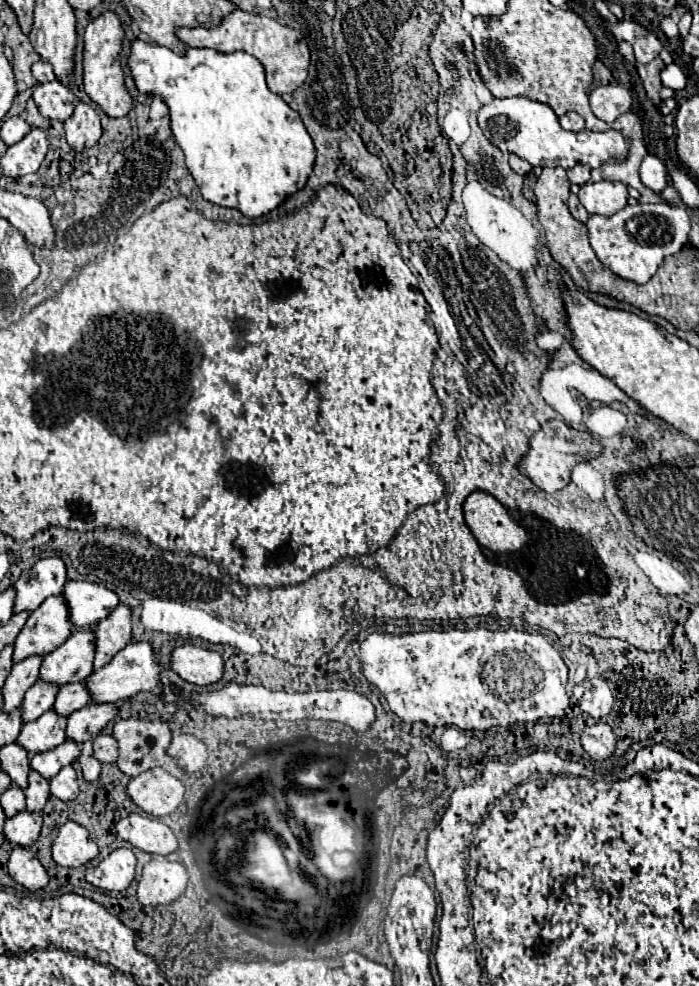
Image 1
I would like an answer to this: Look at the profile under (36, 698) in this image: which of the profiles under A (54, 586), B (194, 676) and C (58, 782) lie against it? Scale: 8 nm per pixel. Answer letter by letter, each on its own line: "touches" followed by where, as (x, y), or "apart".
A: apart
B: apart
C: apart

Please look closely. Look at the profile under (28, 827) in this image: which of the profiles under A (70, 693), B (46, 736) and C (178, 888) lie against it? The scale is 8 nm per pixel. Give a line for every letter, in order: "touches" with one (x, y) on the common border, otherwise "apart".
A: apart
B: apart
C: apart

